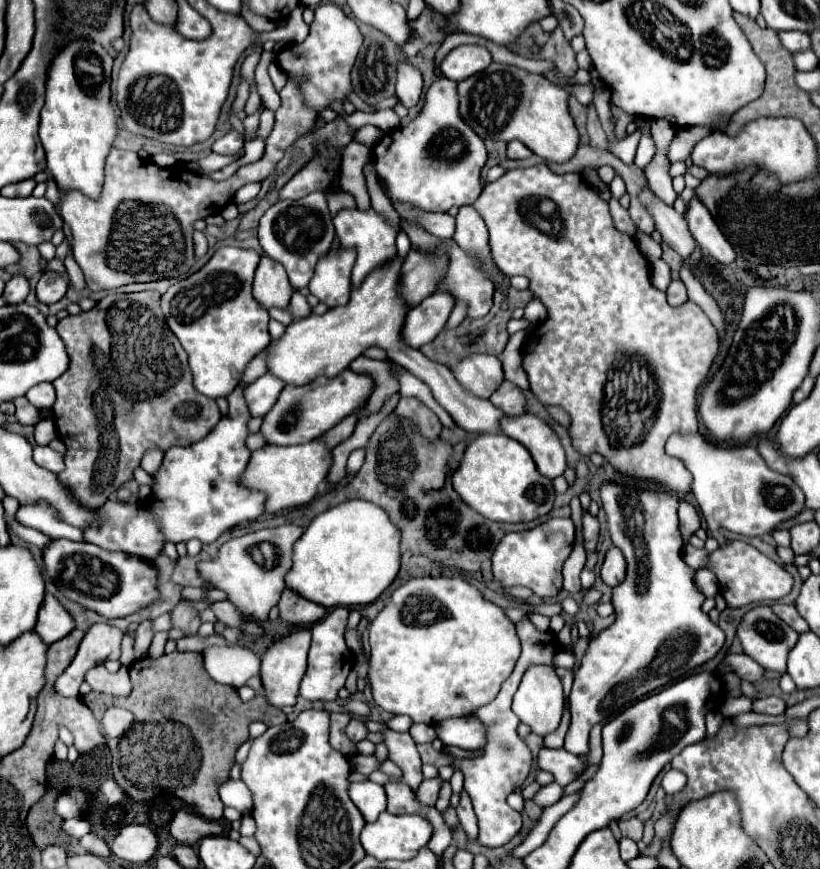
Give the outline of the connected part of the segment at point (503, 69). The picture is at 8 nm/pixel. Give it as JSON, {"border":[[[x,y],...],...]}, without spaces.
{"border":[[[491,63],[485,71],[459,83],[459,113],[481,139],[519,139],[535,155],[553,163],[565,163],[579,147],[579,133],[569,115],[567,97],[565,89],[549,83],[543,75]]]}

